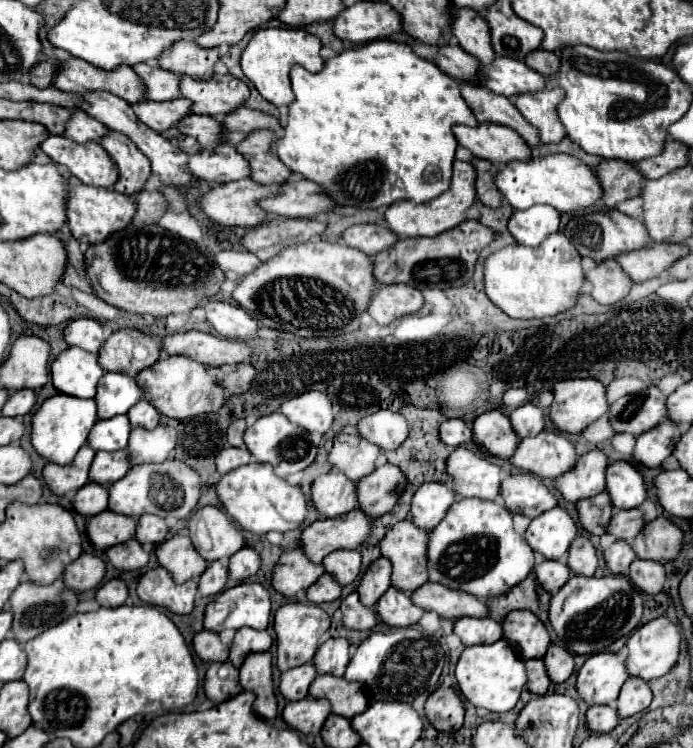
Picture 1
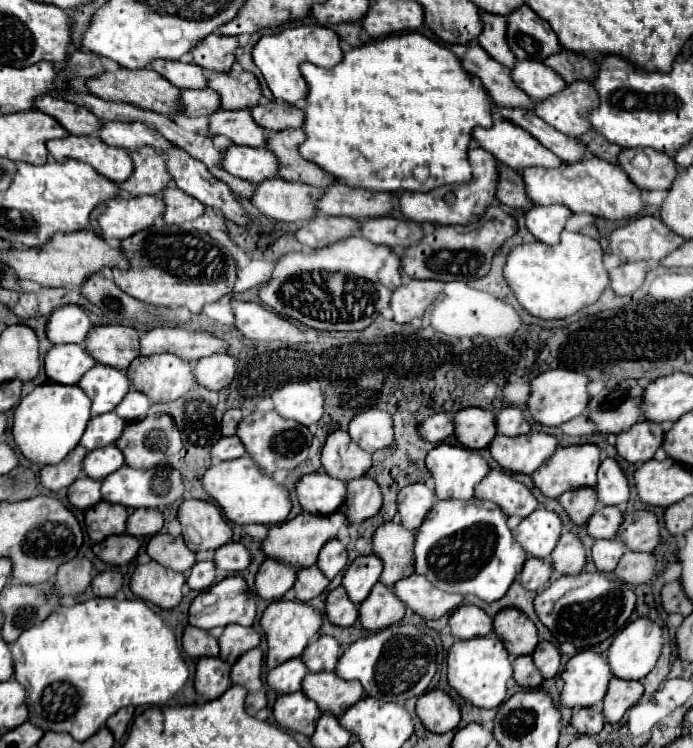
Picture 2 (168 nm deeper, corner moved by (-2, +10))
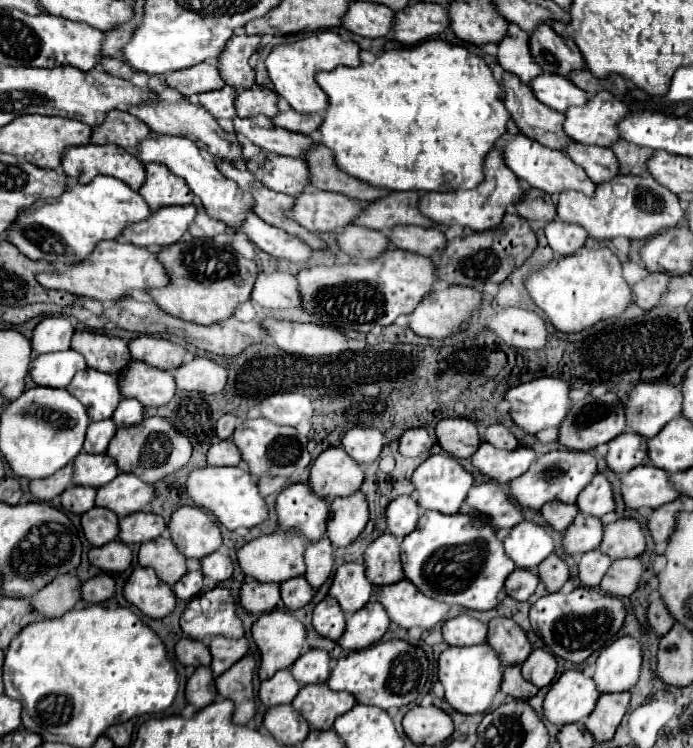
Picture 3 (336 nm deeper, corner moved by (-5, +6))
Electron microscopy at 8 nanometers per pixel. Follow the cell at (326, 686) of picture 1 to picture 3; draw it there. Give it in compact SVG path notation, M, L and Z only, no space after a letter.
M305 684L293 700L313 730L331 730L337 716L355 706L355 696L349 692L335 692L327 684Z

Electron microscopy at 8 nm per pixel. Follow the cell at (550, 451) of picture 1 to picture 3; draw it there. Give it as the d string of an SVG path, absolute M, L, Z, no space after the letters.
M483 442L479 450L473 454L471 462L491 480L505 484L529 470L529 466L537 460L533 448L519 446L517 450L497 450L489 442Z

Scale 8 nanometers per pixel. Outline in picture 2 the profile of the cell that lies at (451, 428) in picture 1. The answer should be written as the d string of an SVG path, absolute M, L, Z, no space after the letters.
M434 414L418 424L418 436L422 436L422 440L432 444L442 442L450 434L454 434L454 424L450 414Z

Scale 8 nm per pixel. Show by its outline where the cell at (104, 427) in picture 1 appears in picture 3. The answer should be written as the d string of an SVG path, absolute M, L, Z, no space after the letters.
M101 420L101 422L91 422L89 424L89 432L85 436L85 446L83 450L89 454L103 454L109 446L109 442L113 440L117 432L117 426L113 424L113 420Z

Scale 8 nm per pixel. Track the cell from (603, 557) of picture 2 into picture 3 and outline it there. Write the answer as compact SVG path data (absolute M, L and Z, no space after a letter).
M591 550L591 552L585 552L579 560L579 578L581 578L581 584L583 586L589 586L589 588L597 588L605 576L605 572L609 570L611 566L611 558L599 550Z

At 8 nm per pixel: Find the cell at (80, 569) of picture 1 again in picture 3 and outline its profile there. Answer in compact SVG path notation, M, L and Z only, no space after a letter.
M75 574L57 576L53 584L47 584L37 596L33 596L33 608L47 618L63 616L81 602L81 580Z

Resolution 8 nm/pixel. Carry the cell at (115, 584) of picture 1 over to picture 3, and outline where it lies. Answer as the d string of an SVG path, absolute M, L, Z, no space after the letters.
M99 574L83 584L83 600L99 604L115 594L115 580L109 574Z

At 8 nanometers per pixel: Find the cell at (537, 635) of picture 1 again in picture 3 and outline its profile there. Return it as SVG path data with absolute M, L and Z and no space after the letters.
M493 618L489 622L487 644L501 656L505 666L523 664L531 654L531 644L523 628L511 618Z

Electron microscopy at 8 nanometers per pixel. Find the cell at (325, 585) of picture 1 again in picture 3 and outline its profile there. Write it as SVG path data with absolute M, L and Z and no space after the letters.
M295 576L293 580L285 580L281 584L281 602L289 610L303 608L315 596L315 588L305 580L305 576Z

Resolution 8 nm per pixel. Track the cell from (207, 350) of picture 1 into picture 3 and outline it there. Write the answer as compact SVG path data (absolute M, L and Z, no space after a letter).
M139 336L131 340L129 352L133 360L141 360L165 370L179 368L185 362L185 356L189 354L185 346L159 336Z

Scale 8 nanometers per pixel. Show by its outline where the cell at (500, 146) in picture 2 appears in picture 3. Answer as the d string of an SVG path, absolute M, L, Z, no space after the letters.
M505 134L503 136L503 142L499 142L501 148L503 148L503 158L505 158L505 164L515 172L517 178L529 182L529 186L533 188L539 188L543 192L549 192L549 194L557 194L557 192L563 192L563 190L579 190L579 192L585 192L585 194L593 194L593 188L595 184L585 176L585 170L577 164L573 164L565 152L561 150L551 150L551 148L545 148L541 146L539 142L523 136L523 134L517 134L517 136L509 136Z

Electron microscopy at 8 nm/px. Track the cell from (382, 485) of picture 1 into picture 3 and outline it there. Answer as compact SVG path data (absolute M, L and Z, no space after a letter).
M355 492L351 496L335 498L331 502L331 514L329 514L329 540L335 548L351 544L365 528L369 520L369 506L367 498L361 492Z

